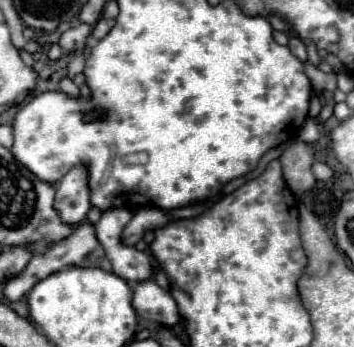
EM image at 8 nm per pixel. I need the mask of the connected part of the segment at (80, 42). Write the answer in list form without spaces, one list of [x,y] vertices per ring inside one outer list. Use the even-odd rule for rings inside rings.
[[[79,23],[71,29],[67,29],[65,33],[61,33],[59,37],[59,47],[65,51],[65,53],[73,53],[73,51],[83,51],[85,49],[85,41],[87,37],[91,35],[91,25],[87,23]]]

